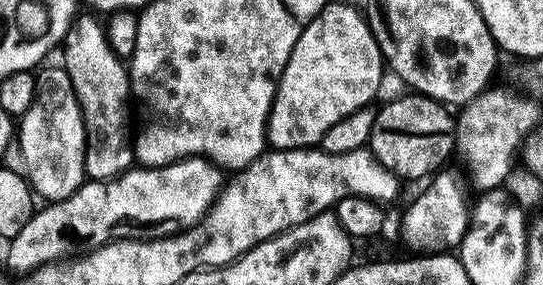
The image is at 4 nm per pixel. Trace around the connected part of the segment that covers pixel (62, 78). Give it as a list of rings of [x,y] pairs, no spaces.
[[[65,68],[37,70],[32,86],[34,102],[26,109],[22,121],[20,117],[20,145],[22,157],[26,160],[25,176],[39,198],[47,197],[47,202],[61,203],[83,185],[87,180],[84,167],[86,154],[86,128],[82,109],[68,79]]]

